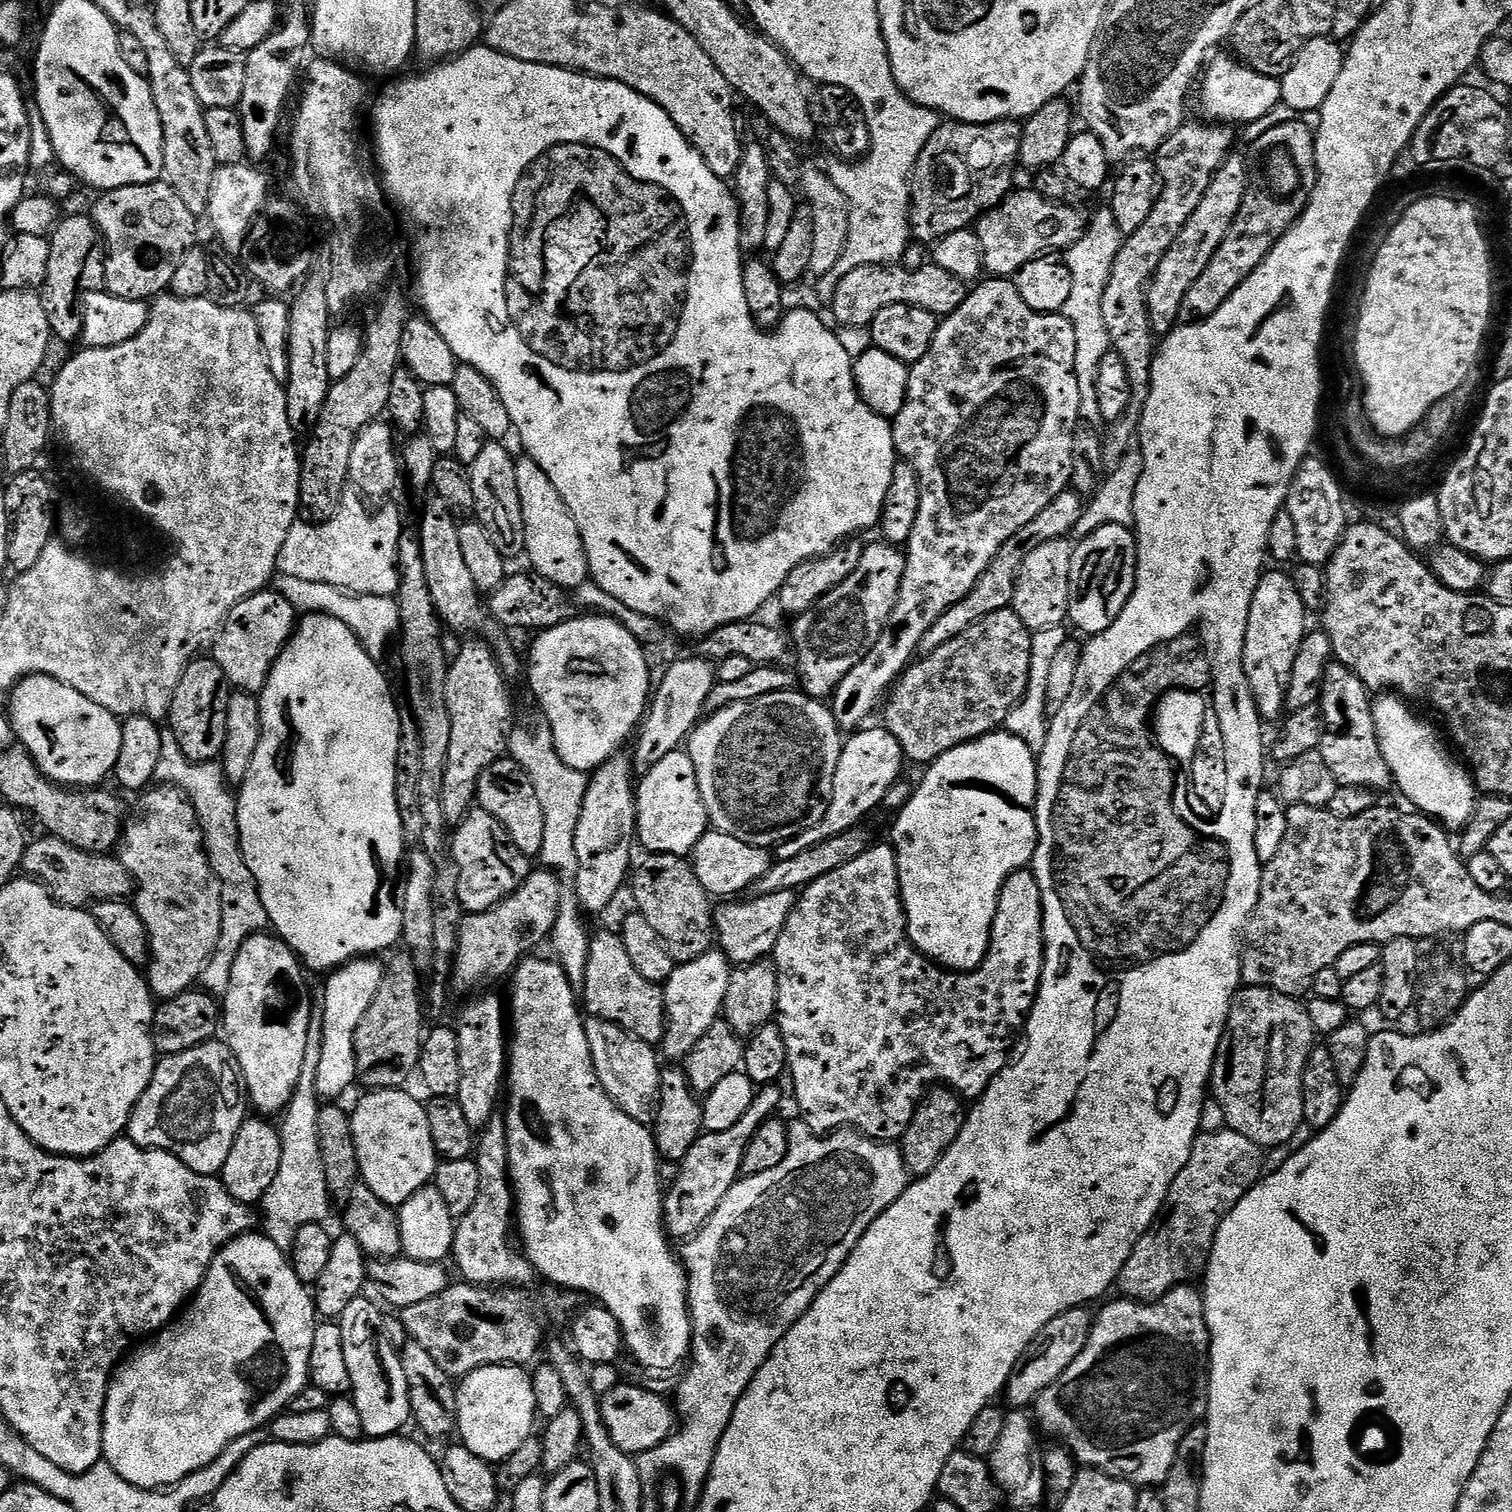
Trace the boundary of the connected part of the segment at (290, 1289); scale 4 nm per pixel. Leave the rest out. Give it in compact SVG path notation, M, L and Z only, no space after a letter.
M253 1230L225 1244L208 1267L206 1278L200 1283L200 1289L187 1307L172 1323L161 1328L151 1338L145 1339L139 1346L133 1347L117 1364L108 1384L108 1397L104 1403L103 1459L119 1476L126 1478L126 1482L149 1490L167 1490L182 1478L194 1474L194 1470L202 1470L202 1466L206 1466L206 1462L214 1462L214 1458L218 1458L218 1454L222 1454L222 1450L226 1450L226 1446L234 1442L234 1438L242 1438L242 1434L260 1432L263 1424L264 1427L271 1425L272 1421L291 1405L293 1398L303 1388L309 1387L310 1346L314 1346L317 1323L313 1293L300 1281L298 1274L294 1274L292 1261L286 1252L279 1249L268 1236Z

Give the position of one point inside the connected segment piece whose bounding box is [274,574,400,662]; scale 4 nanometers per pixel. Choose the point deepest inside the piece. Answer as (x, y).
(374, 619)

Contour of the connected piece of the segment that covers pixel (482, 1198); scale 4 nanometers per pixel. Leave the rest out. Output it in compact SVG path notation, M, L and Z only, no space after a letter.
M493 1118L484 1125L474 1149L474 1159L478 1166L478 1198L474 1198L474 1206L470 1206L467 1214L459 1217L451 1259L456 1259L457 1270L470 1284L531 1285L531 1280L537 1279L538 1273L514 1243L514 1197L508 1175L508 1125L503 1119Z

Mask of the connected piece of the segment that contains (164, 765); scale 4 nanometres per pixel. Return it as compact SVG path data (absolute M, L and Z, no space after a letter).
M171 730L162 731L162 755L158 757L156 780L161 785L181 788L188 795L188 801L200 819L200 829L204 835L204 848L208 852L208 861L214 874L223 884L222 890L222 930L218 938L216 953L210 958L202 977L202 988L213 996L222 998L230 986L230 970L234 970L234 958L238 958L238 950L242 950L242 942L256 932L263 932L269 927L268 915L262 906L260 887L254 882L254 874L250 874L250 866L242 858L240 831L236 817L237 793L229 784L224 773L223 763L207 760L197 764L186 754L182 754L182 746L174 738Z

